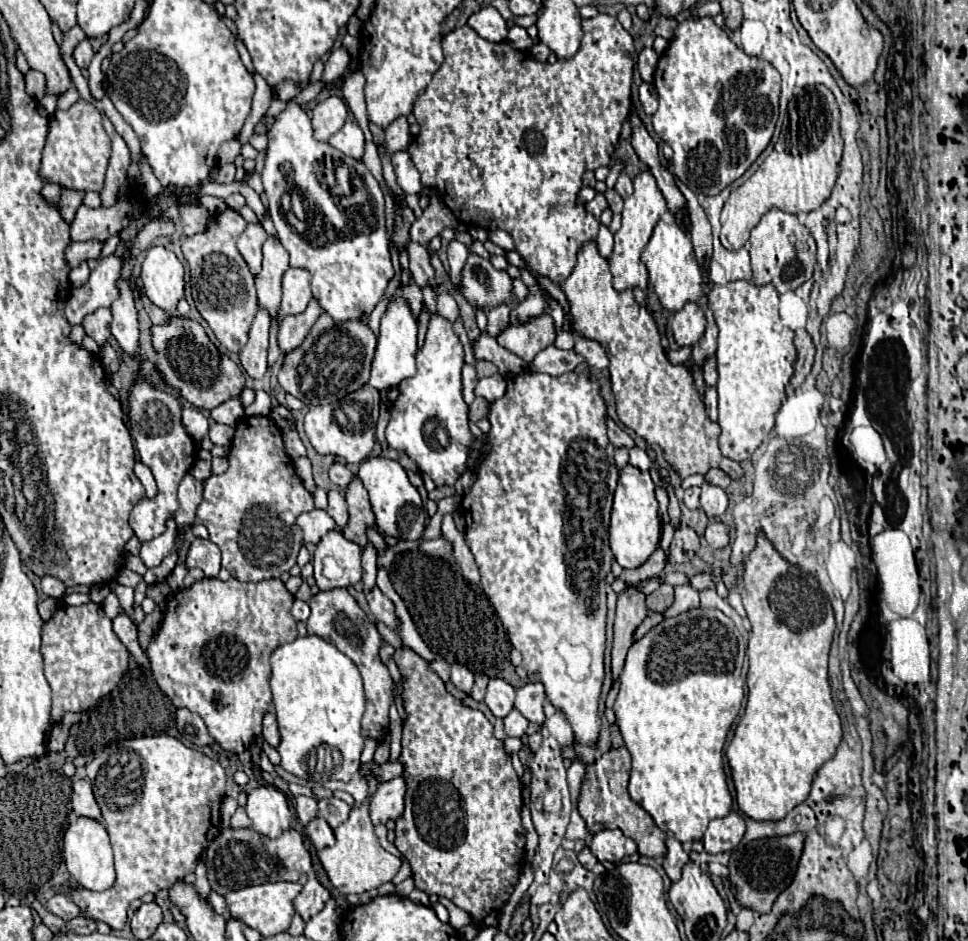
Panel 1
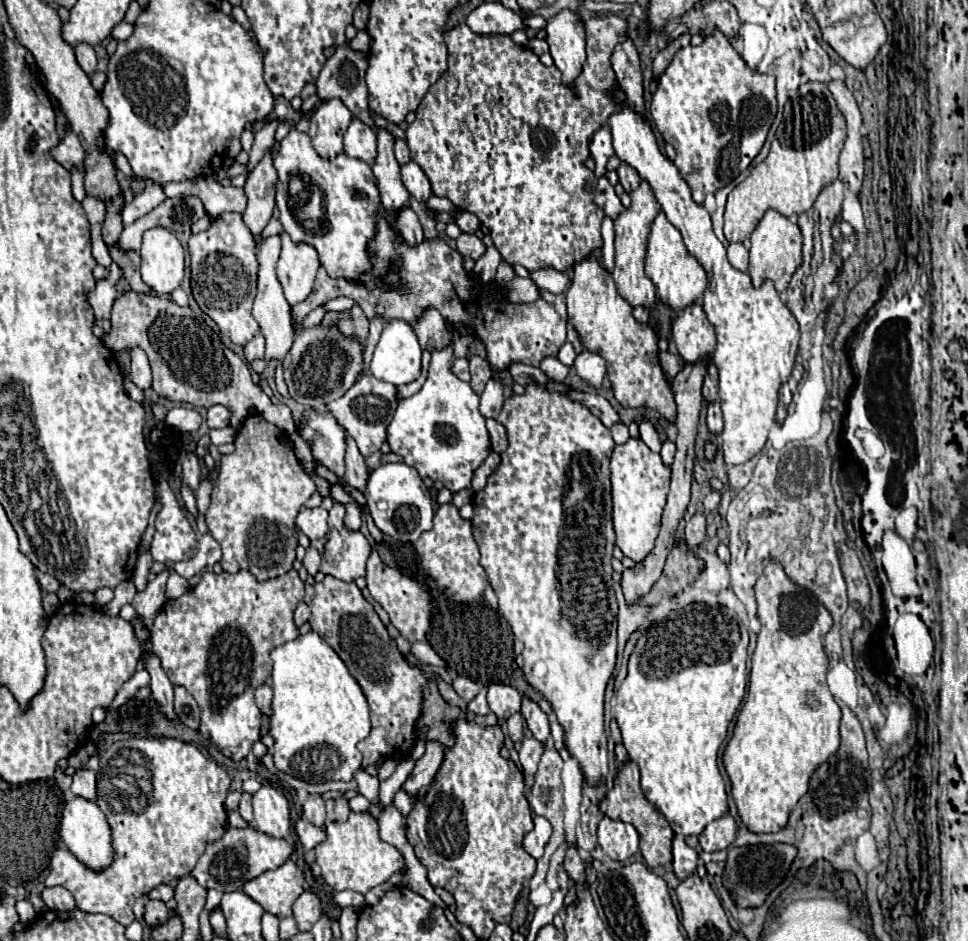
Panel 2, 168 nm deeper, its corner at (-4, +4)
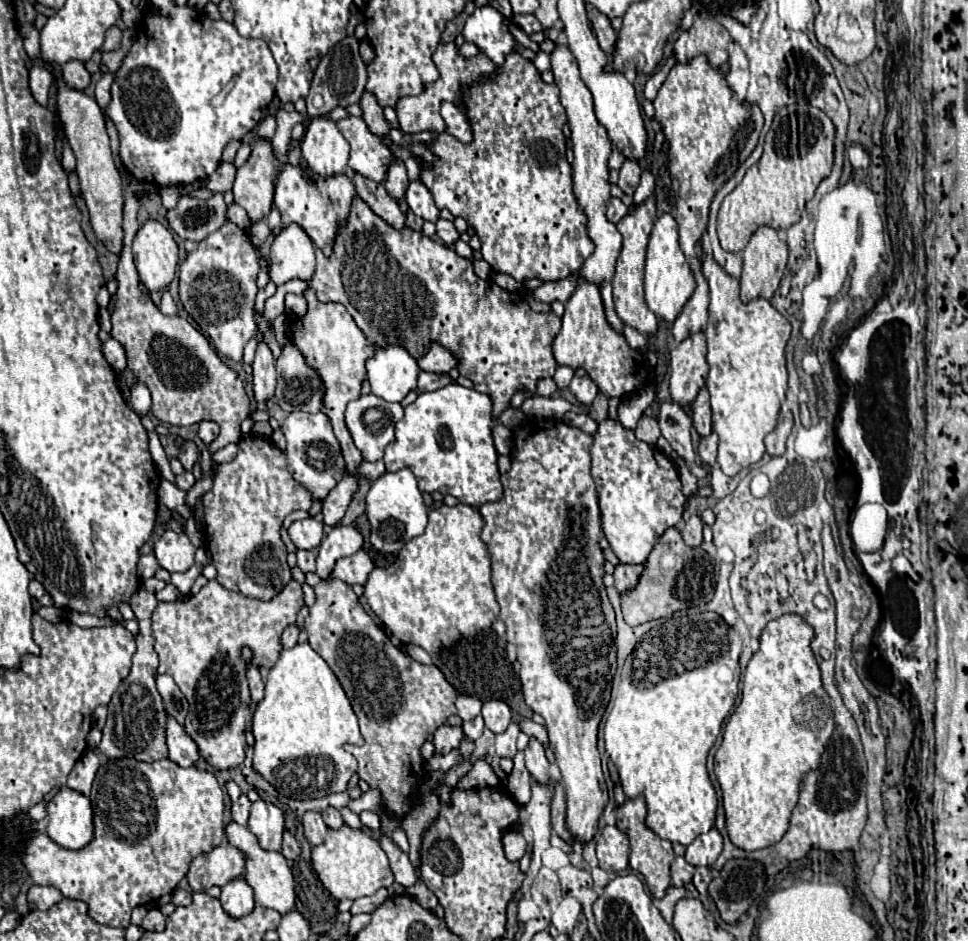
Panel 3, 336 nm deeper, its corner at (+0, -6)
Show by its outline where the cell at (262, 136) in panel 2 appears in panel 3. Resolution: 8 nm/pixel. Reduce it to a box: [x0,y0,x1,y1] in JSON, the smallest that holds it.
[257,115,276,141]

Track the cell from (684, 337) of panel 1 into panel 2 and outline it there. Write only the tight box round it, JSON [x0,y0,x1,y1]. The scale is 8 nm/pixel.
[672,304,716,364]

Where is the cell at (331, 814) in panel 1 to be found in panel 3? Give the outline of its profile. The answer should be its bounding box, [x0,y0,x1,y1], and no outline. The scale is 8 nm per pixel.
[322,808,344,830]

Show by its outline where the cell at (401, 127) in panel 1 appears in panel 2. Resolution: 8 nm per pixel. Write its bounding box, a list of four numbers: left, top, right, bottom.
[394,140,410,166]

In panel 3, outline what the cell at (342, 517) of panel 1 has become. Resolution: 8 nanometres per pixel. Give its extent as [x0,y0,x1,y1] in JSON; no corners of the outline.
[316,526,362,578]

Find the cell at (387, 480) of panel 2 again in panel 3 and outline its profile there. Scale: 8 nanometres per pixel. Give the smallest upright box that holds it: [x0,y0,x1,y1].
[366,468,428,554]

